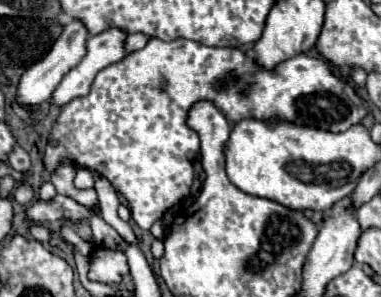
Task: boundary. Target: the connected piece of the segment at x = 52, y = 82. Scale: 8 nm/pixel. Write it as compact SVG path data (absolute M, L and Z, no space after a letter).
M77 18L71 20L69 24L63 26L61 36L53 42L51 50L47 52L47 56L39 62L35 62L31 68L25 70L25 74L19 80L17 86L17 102L21 106L25 104L43 104L51 98L51 94L55 92L55 86L59 86L61 78L67 74L67 70L71 70L75 64L79 64L79 58L83 58L83 54L87 54L87 26L83 26L83 22L79 22Z

